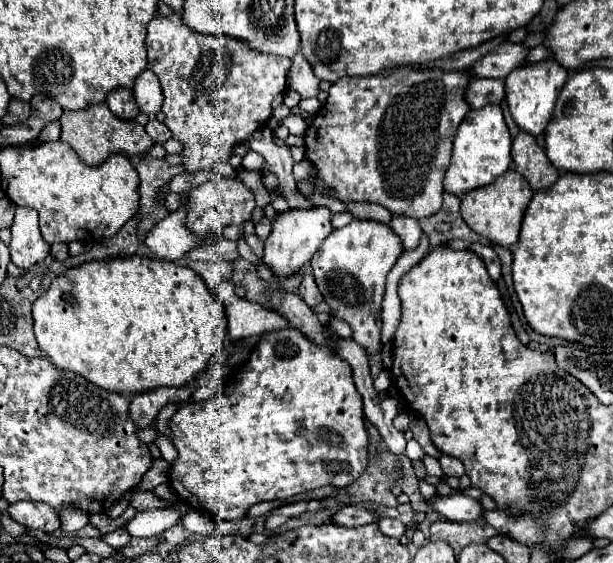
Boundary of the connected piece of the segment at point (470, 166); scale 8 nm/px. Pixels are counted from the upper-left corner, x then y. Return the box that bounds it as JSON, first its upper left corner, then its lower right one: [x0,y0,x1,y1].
[445,105,511,197]

